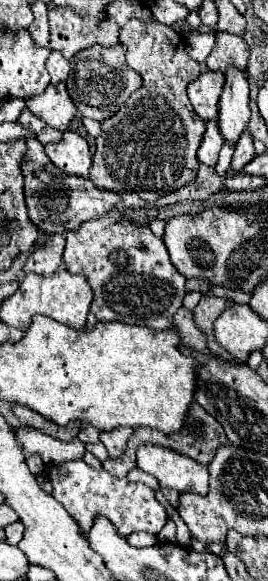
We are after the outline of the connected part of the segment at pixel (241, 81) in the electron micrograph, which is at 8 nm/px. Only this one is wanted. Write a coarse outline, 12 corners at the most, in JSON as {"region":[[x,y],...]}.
{"region":[[231,68],[219,128],[235,144],[249,118],[249,74]]}

